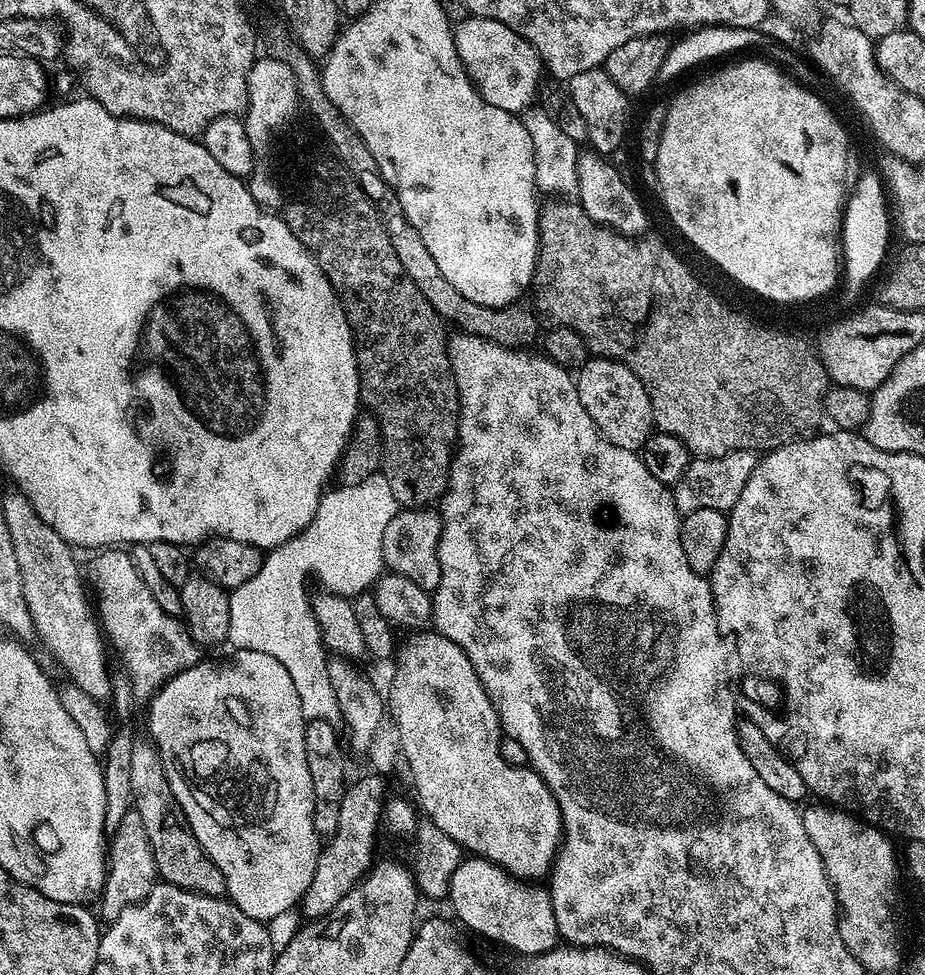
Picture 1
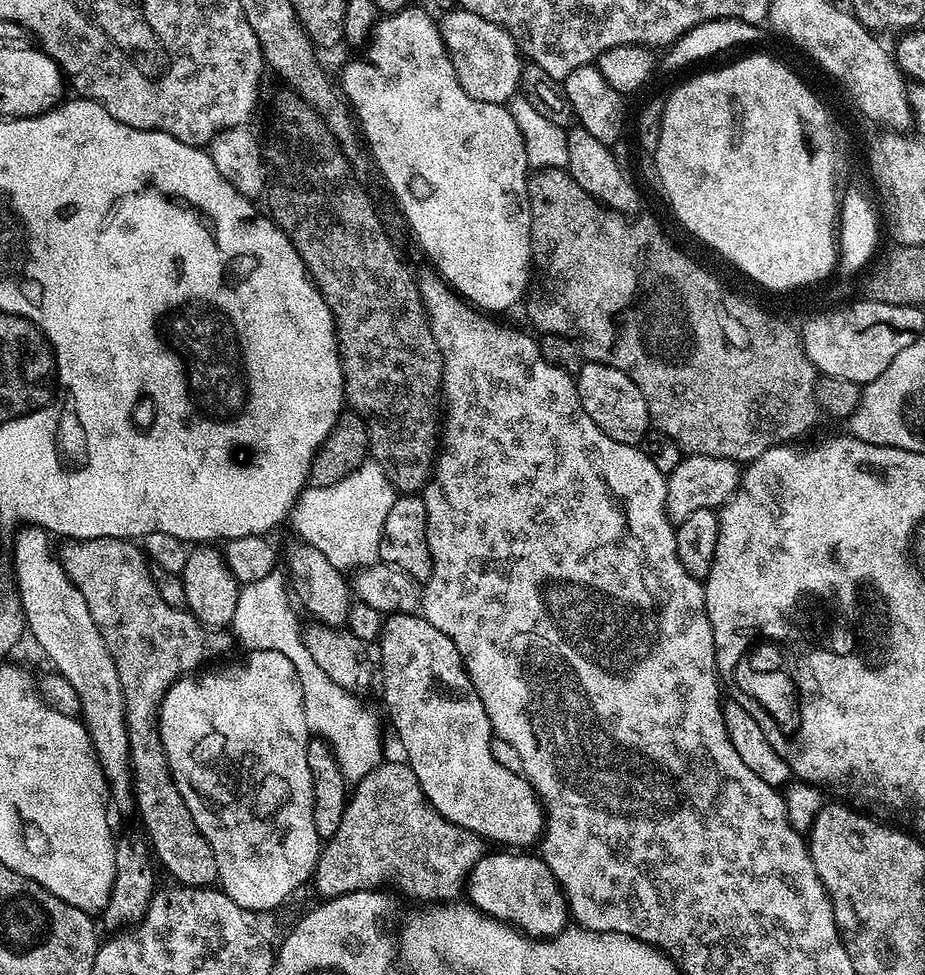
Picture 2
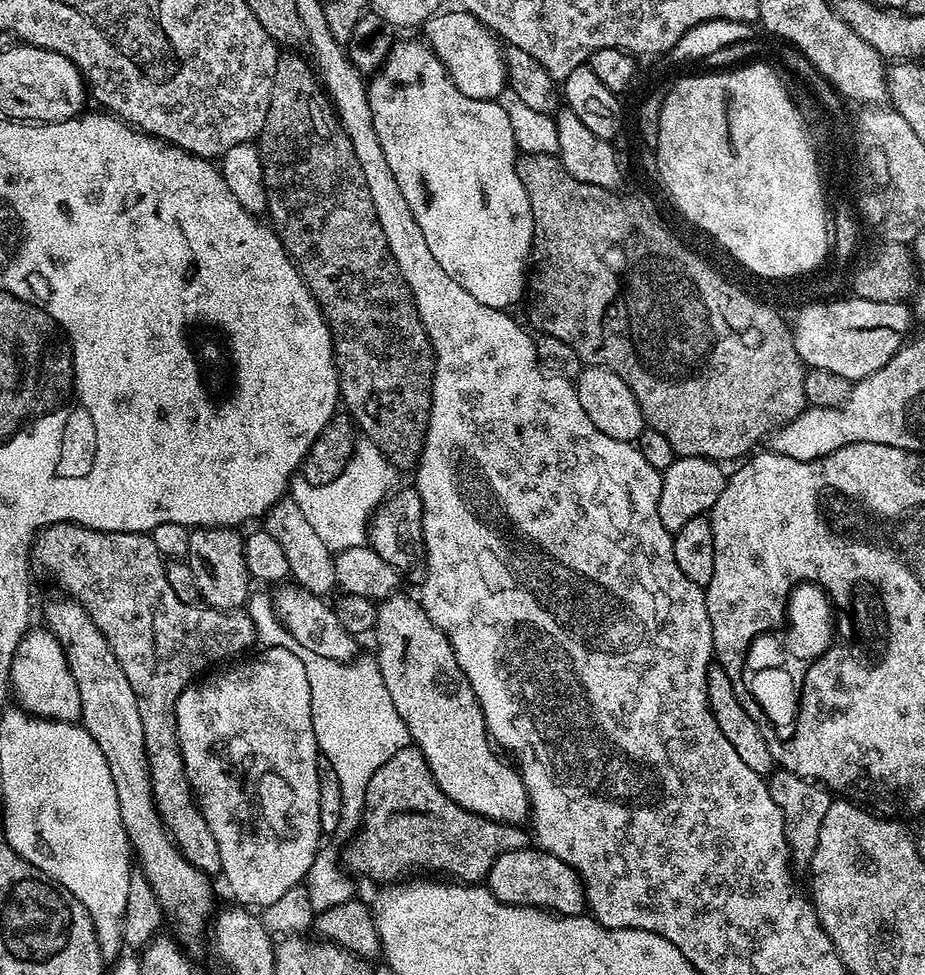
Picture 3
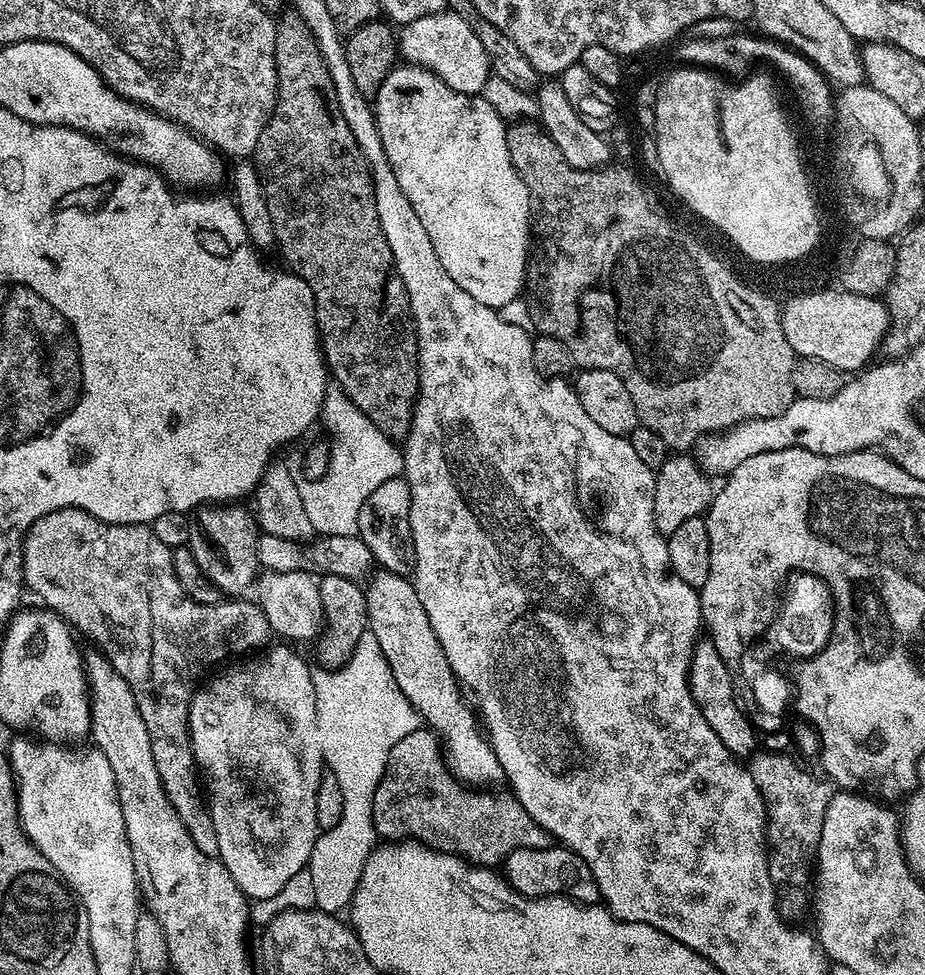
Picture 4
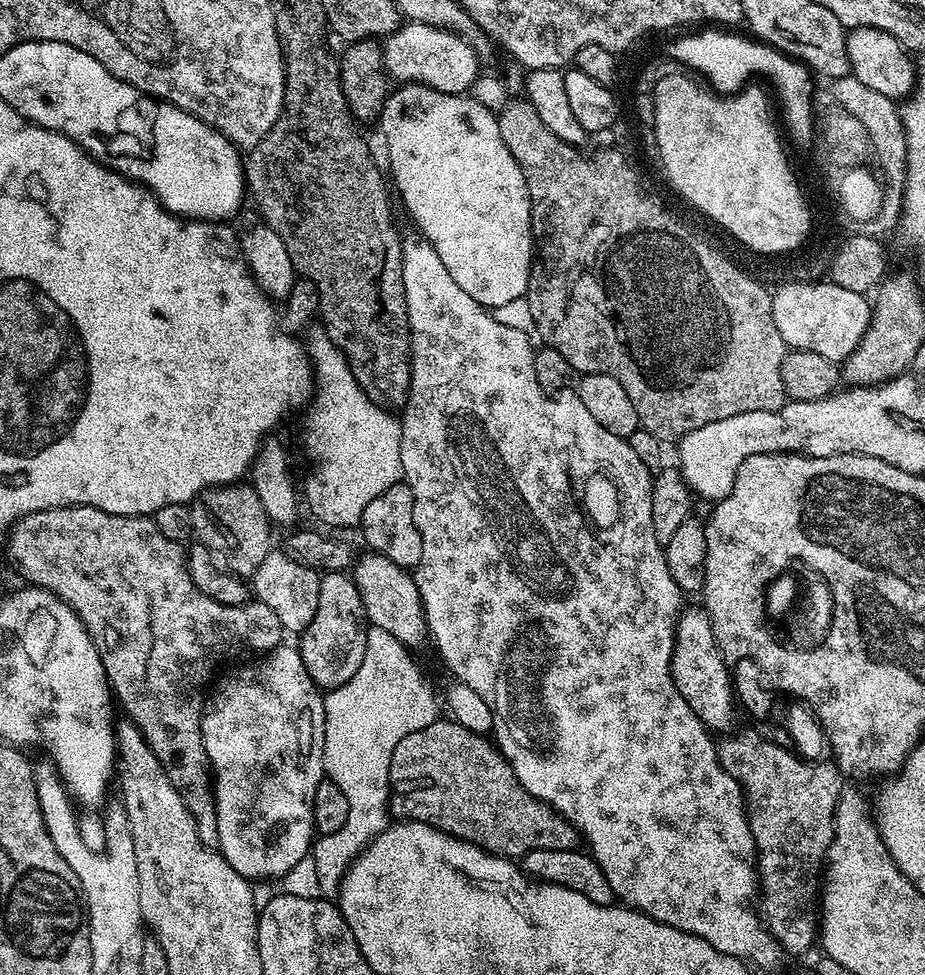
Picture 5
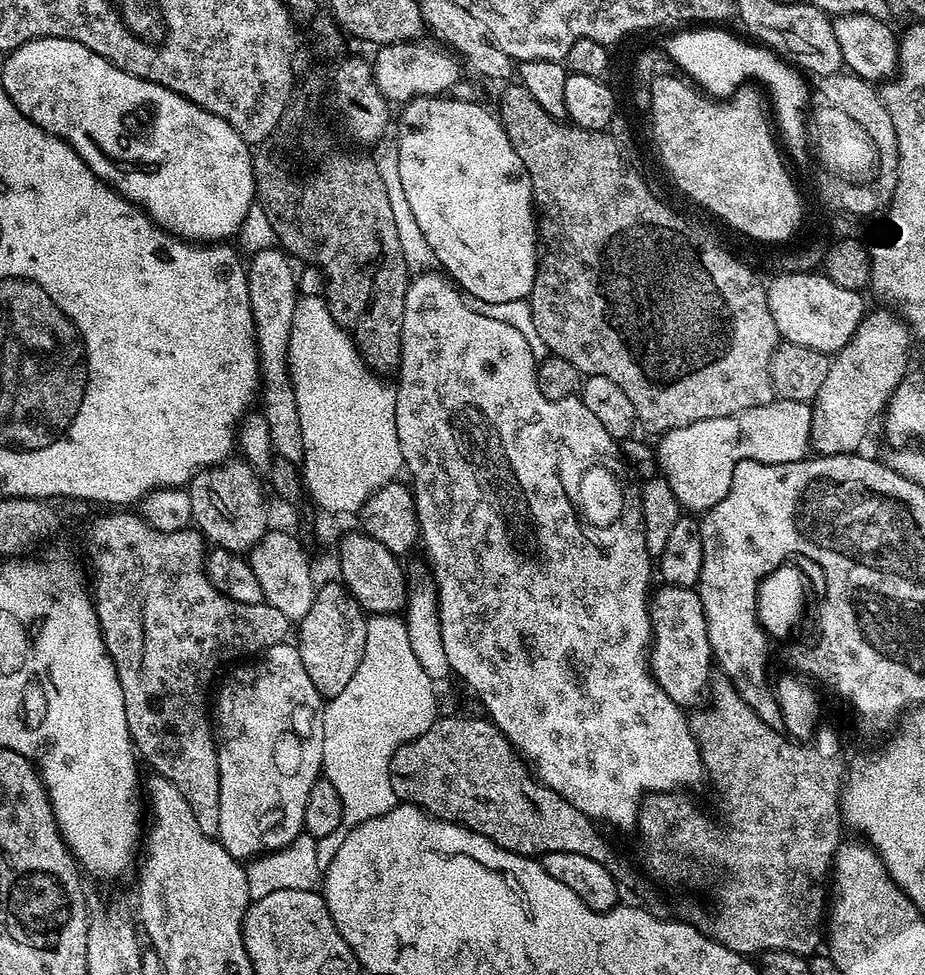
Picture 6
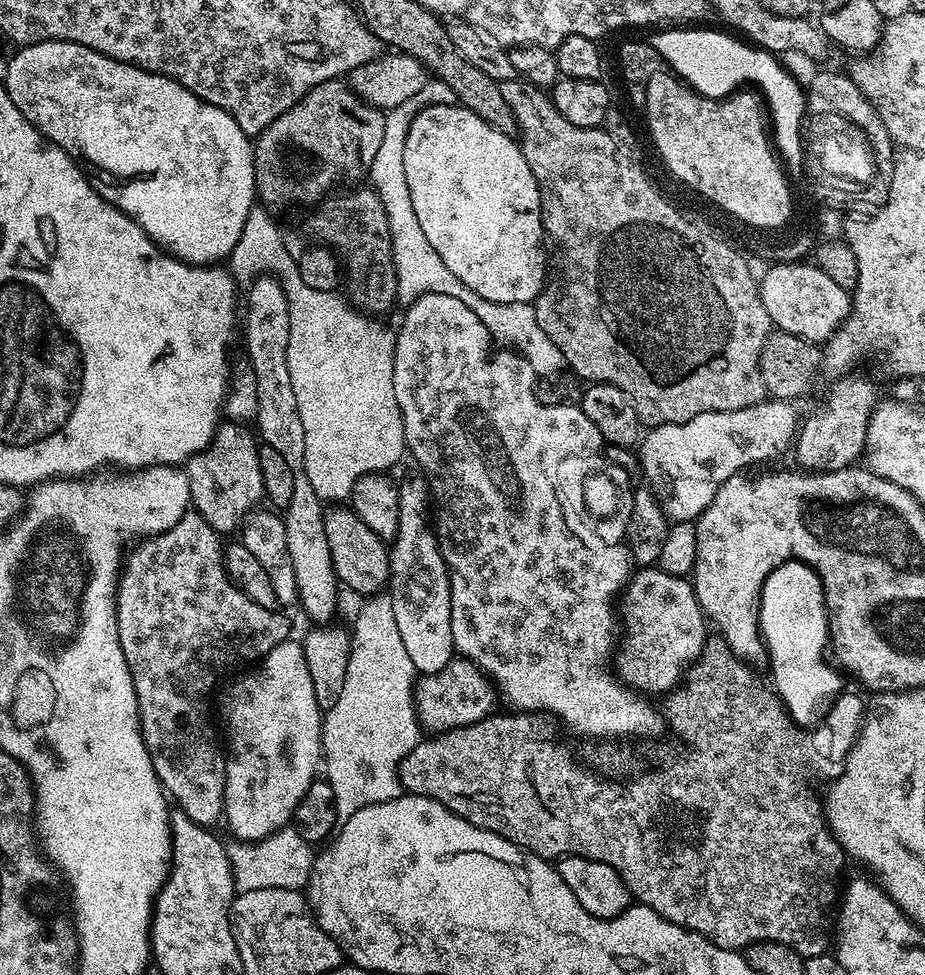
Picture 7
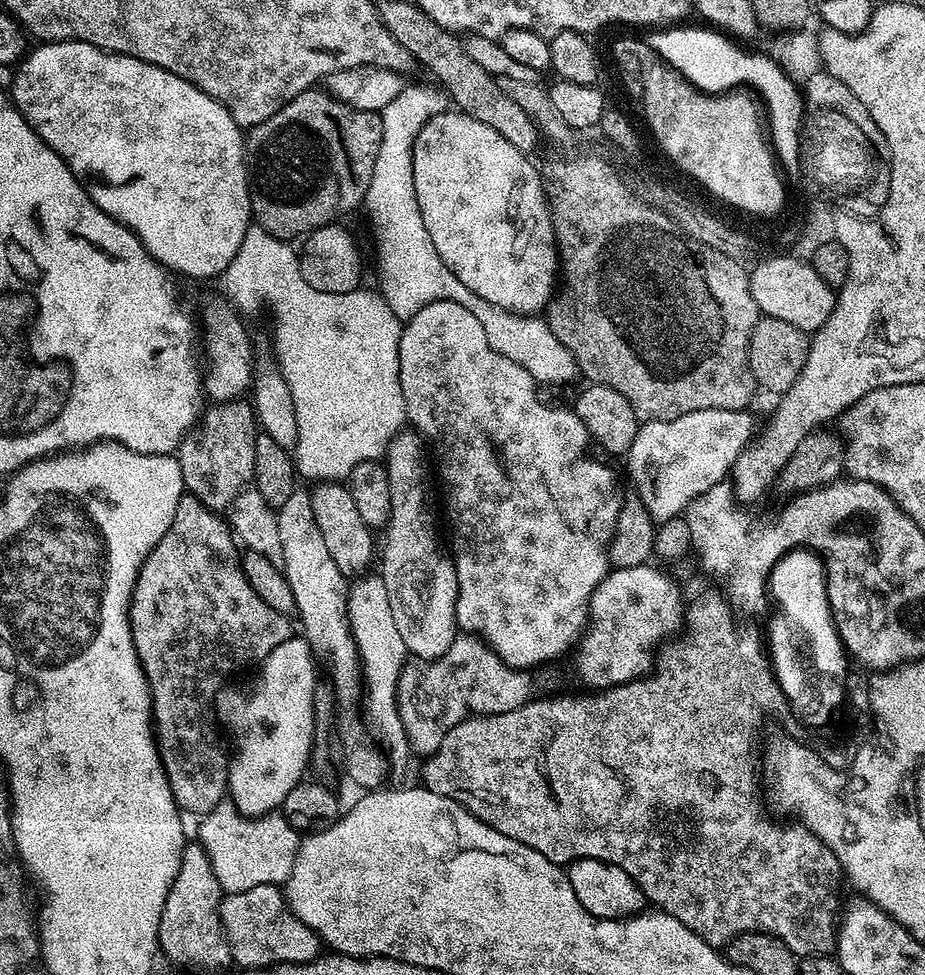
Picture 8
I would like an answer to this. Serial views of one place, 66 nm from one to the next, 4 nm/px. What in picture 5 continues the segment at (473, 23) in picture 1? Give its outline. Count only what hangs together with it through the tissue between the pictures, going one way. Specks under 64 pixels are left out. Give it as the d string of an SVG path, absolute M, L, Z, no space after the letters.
M401 23L382 44L384 50L384 69L389 77L400 84L428 84L446 94L459 96L471 89L476 77L481 75L482 62L475 50L457 32L438 26Z

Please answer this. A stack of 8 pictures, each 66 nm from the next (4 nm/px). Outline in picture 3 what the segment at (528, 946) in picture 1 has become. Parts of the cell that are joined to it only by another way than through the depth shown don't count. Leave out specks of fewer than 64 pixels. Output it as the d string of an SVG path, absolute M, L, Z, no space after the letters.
M536 846L510 850L499 856L490 866L486 877L486 887L502 902L527 908L542 908L555 912L558 916L579 916L586 908L584 884L581 882L579 874L569 864L562 862L562 858L554 858L554 854L543 851Z

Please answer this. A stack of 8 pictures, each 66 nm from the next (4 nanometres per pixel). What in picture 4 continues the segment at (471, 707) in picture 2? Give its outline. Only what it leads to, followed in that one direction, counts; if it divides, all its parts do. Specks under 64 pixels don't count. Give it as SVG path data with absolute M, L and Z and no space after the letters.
M380 570L367 581L363 591L368 611L367 631L378 638L404 697L416 708L421 721L440 737L452 775L465 786L499 785L496 783L504 780L502 766L491 743L482 735L473 705L464 704L462 685L454 670L450 670L446 654L442 654L442 642L438 642L438 634L434 634L434 626L430 626L430 618L426 618L426 609L418 599L411 579Z

